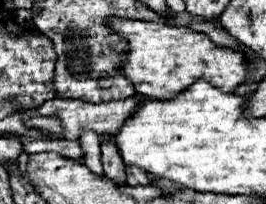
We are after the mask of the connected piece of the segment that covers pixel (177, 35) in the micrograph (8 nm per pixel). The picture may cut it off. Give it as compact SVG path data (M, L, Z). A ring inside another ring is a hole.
M110 17L108 27L128 41L128 51L124 53L120 73L132 81L138 95L150 99L172 99L196 79L204 79L222 91L234 91L246 79L248 67L242 53L214 45L206 35L188 27L180 29L166 23L118 17Z

